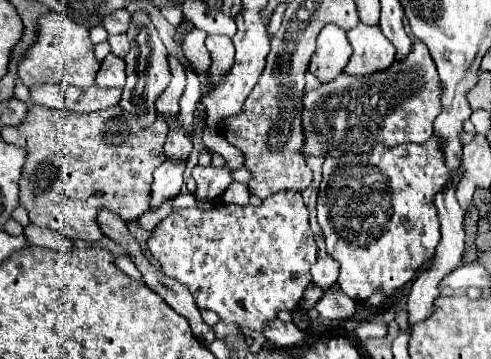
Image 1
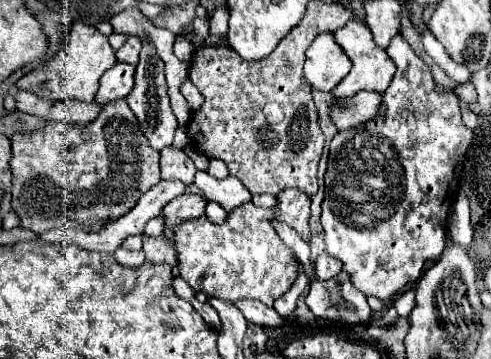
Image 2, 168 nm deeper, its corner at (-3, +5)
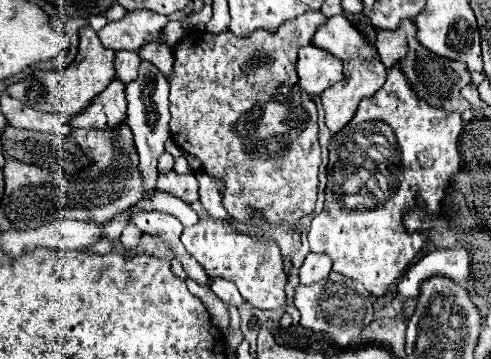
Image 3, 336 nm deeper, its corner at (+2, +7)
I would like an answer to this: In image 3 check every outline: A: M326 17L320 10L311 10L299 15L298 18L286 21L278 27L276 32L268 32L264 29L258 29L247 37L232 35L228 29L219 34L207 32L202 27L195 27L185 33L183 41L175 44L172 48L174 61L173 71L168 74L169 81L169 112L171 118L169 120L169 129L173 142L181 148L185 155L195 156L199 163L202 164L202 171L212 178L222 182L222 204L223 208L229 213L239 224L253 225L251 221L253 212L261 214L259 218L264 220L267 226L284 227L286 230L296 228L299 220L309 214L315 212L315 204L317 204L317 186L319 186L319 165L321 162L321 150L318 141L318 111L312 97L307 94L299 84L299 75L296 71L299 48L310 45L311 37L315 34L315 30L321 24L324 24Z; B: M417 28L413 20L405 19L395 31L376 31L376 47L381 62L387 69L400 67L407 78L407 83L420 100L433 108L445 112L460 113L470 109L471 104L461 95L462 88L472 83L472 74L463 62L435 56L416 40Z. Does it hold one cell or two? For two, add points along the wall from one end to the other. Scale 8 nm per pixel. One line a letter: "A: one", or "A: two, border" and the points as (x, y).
A: one
B: one

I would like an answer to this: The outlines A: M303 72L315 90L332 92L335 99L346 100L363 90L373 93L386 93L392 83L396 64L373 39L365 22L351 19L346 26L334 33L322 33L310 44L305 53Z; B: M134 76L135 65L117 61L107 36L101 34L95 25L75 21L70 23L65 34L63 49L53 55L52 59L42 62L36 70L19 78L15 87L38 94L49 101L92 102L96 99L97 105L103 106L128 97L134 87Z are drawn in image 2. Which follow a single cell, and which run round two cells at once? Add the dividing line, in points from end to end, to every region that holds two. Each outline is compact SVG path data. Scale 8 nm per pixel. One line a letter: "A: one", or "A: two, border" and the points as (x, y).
A: two, border (333, 33), (335, 42), (350, 60), (351, 66), (347, 73), (330, 90)
B: two, border (117, 61), (99, 78), (98, 89), (94, 95), (95, 98)

